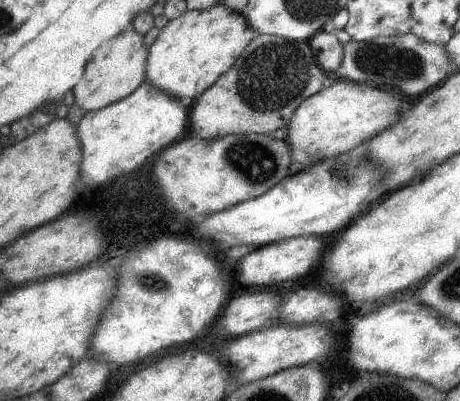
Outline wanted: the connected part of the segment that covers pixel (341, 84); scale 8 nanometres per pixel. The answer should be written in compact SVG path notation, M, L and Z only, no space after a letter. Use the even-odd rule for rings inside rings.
M337 81L310 96L291 116L285 140L290 145L290 175L302 172L321 160L331 159L349 152L359 144L370 140L397 119L399 99L383 87L359 85L349 81Z

